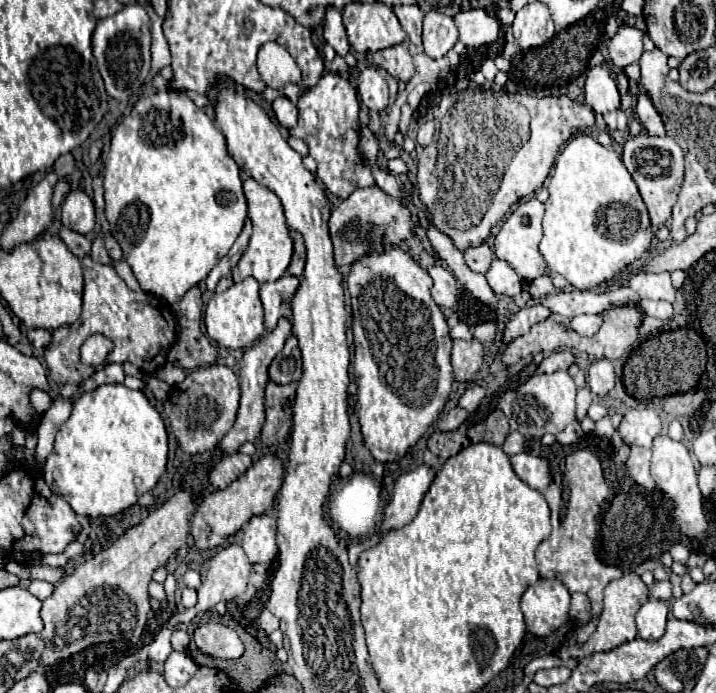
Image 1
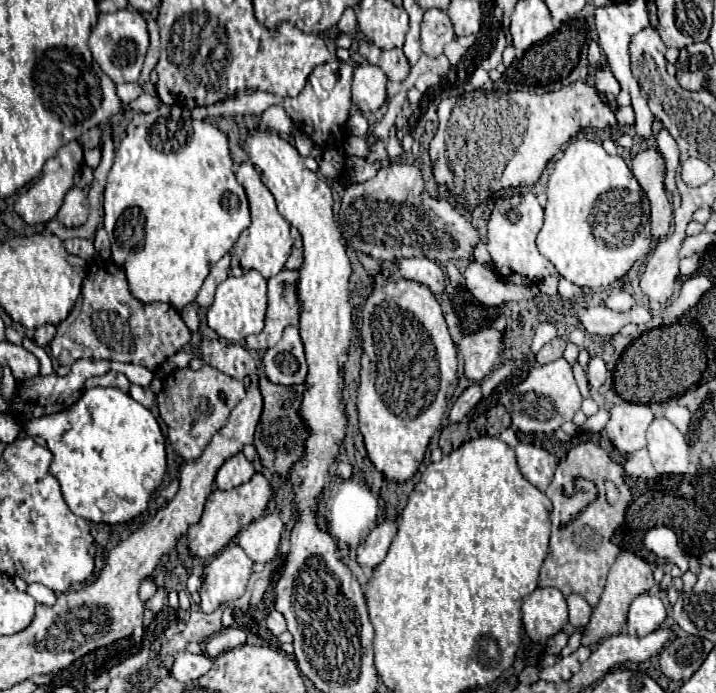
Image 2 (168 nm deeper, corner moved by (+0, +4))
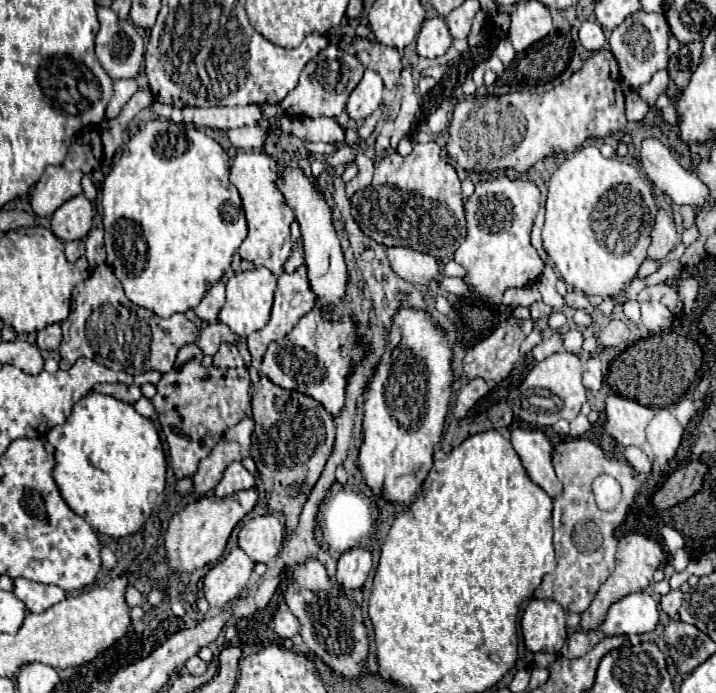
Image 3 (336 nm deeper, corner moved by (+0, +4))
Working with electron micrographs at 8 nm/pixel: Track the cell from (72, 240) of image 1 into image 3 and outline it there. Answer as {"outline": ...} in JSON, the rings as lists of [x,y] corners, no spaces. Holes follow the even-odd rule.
{"outline":[[[73,240],[73,242],[65,242],[65,256],[69,262],[75,262],[77,258],[81,258],[85,254],[85,242],[83,240]]]}

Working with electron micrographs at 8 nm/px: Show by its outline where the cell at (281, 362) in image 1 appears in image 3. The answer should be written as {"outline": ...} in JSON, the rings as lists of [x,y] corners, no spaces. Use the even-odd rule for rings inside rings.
{"outline":[[[313,308],[299,320],[299,324],[295,324],[283,342],[269,344],[261,362],[261,372],[281,388],[301,390],[313,396],[335,416],[345,402],[345,376],[363,356],[363,348],[361,344],[355,344],[355,340],[355,324],[349,316],[345,316],[341,322],[331,322],[325,320],[317,308]]]}

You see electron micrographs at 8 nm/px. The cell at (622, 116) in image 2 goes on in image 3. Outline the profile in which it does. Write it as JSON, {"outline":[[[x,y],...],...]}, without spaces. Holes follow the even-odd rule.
{"outline":[[[637,96],[629,98],[627,104],[625,104],[625,116],[627,116],[629,122],[641,122],[647,112],[649,112],[649,106]]]}

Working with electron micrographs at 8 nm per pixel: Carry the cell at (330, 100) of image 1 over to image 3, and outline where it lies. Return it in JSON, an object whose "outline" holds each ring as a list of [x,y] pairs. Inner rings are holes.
{"outline":[[[327,46],[303,68],[297,88],[291,90],[281,100],[281,108],[285,114],[303,114],[309,118],[319,118],[319,116],[335,118],[345,110],[347,98],[359,84],[363,70],[365,70],[365,66],[355,56],[351,56],[339,48]]]}

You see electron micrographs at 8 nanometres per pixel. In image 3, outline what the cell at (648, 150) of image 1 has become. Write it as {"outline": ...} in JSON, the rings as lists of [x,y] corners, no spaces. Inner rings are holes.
{"outline":[[[659,210],[655,218],[655,228],[651,232],[651,246],[647,250],[647,258],[651,260],[665,258],[675,248],[677,242],[679,242],[679,234],[671,214],[667,210]]]}

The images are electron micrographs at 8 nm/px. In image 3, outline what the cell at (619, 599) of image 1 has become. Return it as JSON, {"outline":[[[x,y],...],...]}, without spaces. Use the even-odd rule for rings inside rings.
{"outline":[[[643,534],[623,536],[619,540],[619,548],[617,548],[617,566],[615,566],[613,574],[605,580],[605,584],[599,588],[591,606],[581,614],[581,628],[583,630],[597,630],[603,624],[603,616],[607,616],[607,608],[611,608],[611,604],[615,604],[615,600],[621,600],[623,596],[645,590],[649,586],[649,582],[653,580],[653,572],[657,570],[657,566],[663,560],[665,560],[665,554],[655,540],[651,540]]]}

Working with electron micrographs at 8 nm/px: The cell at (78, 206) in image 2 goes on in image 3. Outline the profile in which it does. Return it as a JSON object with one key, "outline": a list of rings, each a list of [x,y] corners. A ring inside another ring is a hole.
{"outline":[[[73,196],[51,216],[51,230],[63,242],[81,240],[93,224],[93,204],[83,196]]]}

